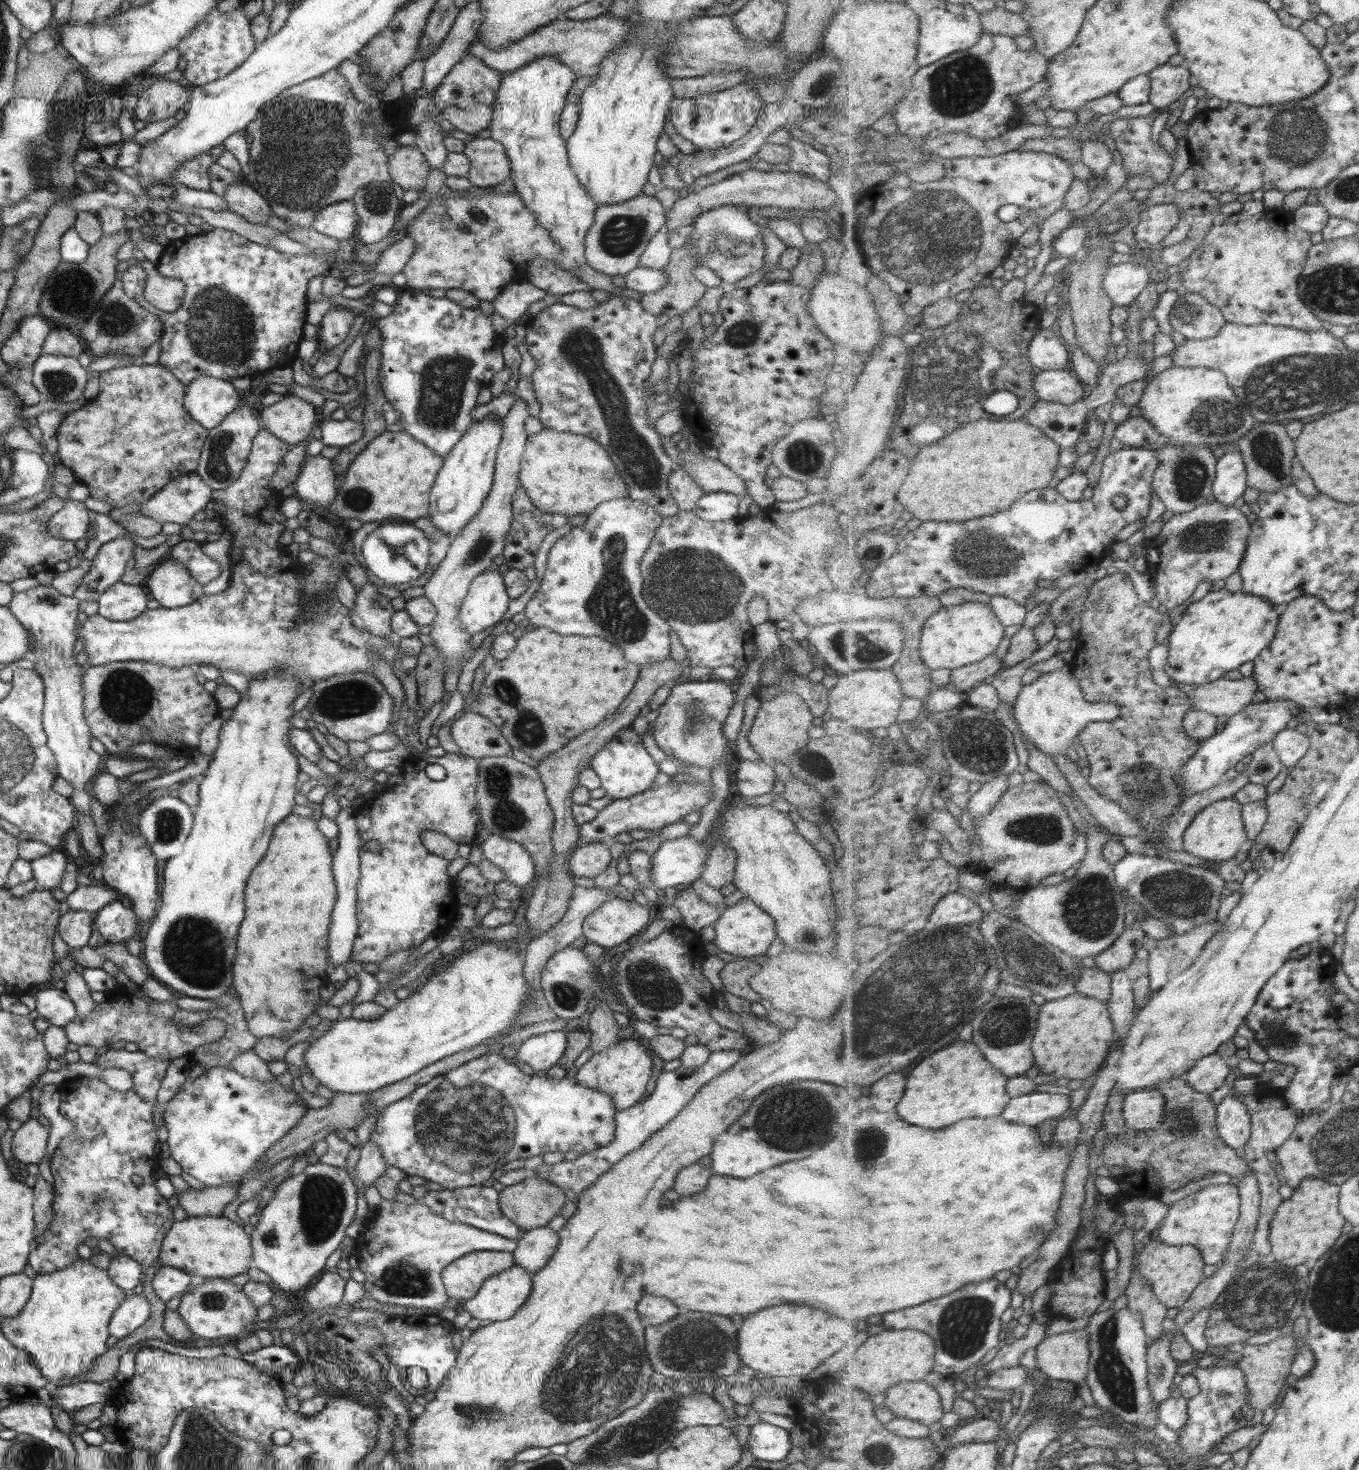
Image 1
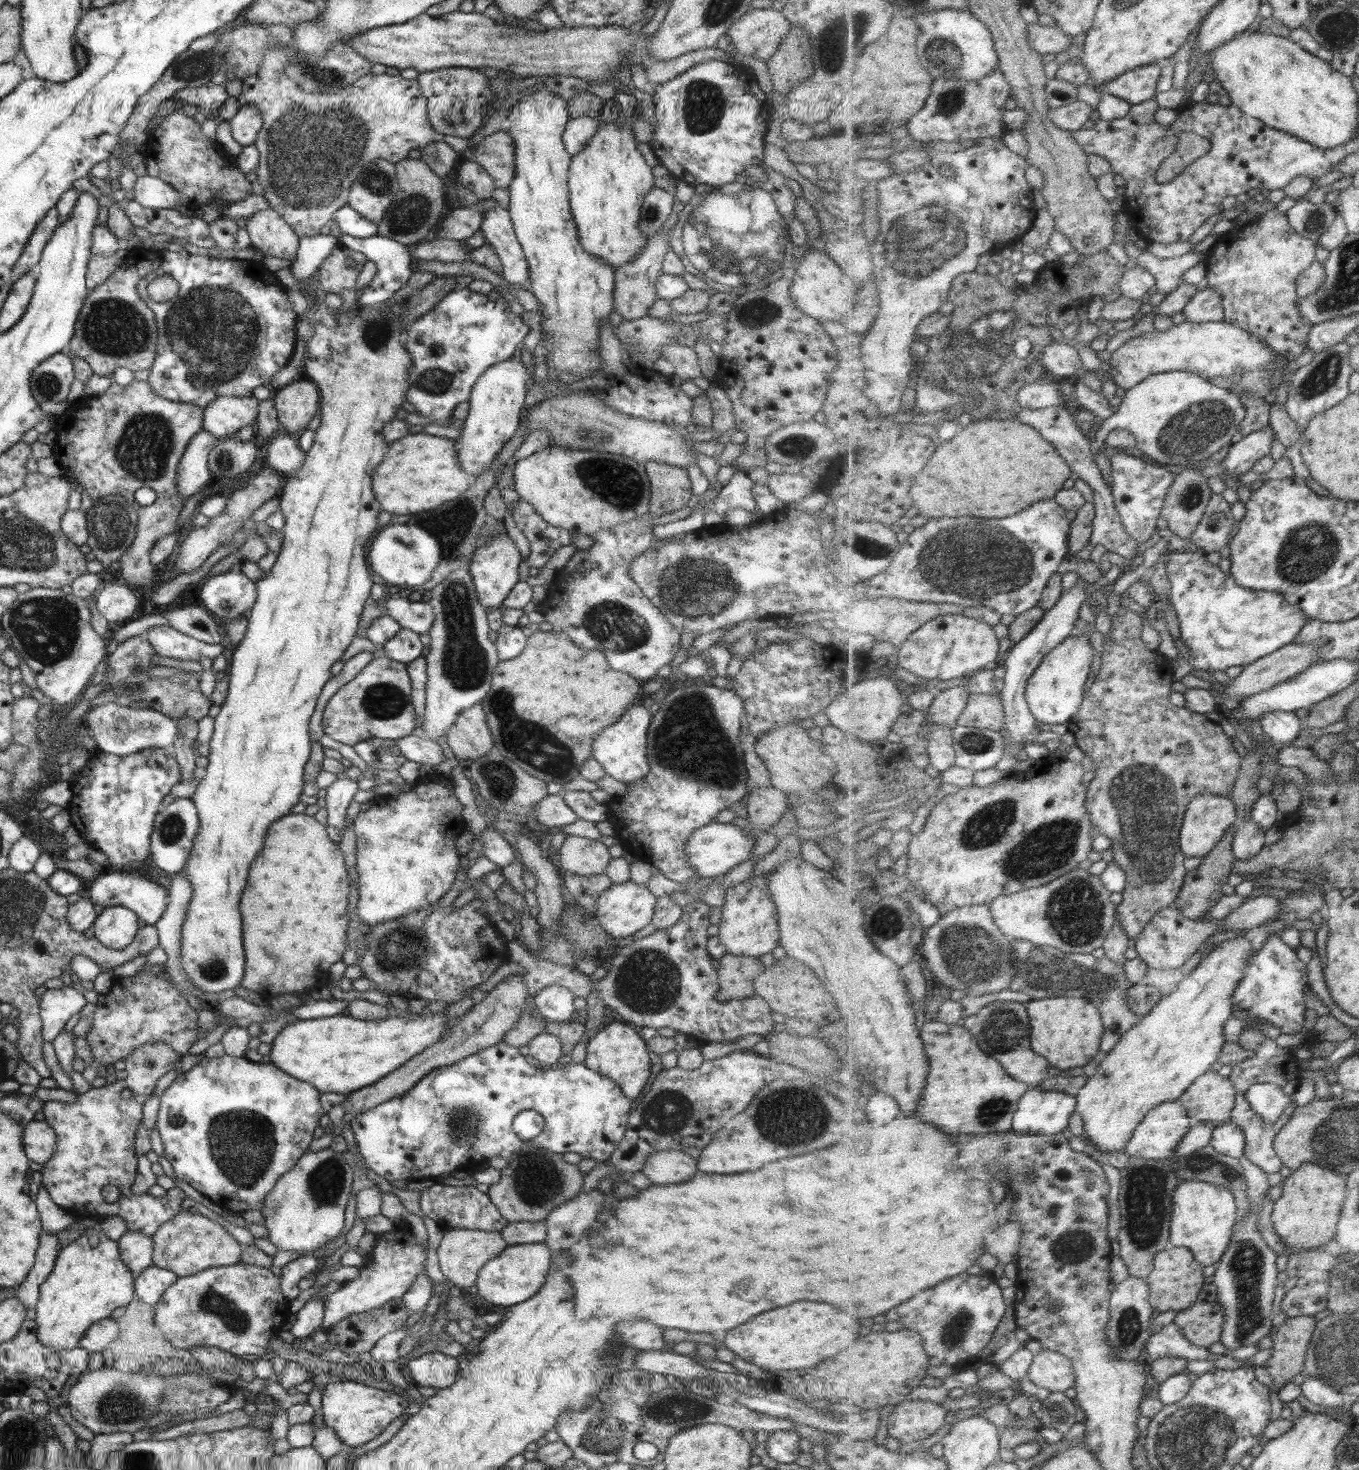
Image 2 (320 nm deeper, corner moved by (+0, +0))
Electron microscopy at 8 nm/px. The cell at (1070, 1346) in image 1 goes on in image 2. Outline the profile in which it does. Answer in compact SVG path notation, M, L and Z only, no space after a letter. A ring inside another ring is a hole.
M1056 1350L1035 1353L1028 1378L1036 1386L1051 1392L1065 1392L1076 1386L1072 1360Z

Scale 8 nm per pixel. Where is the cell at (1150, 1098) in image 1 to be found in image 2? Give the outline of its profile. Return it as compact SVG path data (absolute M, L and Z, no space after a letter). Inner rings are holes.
M1179 1100L1164 1102L1150 1110L1135 1130L1125 1152L1131 1157L1169 1160L1175 1156L1179 1142L1185 1138L1193 1122Z

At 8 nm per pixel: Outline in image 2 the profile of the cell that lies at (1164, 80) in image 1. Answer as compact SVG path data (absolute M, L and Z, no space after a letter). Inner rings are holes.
M1147 64L1103 84L1102 93L1126 99L1131 105L1141 105L1156 98L1157 82L1161 78L1162 64Z

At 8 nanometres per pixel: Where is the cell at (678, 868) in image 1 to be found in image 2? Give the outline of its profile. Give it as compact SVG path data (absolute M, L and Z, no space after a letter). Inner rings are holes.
M713 820L711 823L694 830L688 838L685 845L685 850L687 853L687 860L690 867L695 869L695 872L701 878L713 878L719 877L726 872L729 872L734 866L745 862L751 854L751 848L753 848L754 839L751 835L748 835L745 831L736 825L731 823L718 823Z

